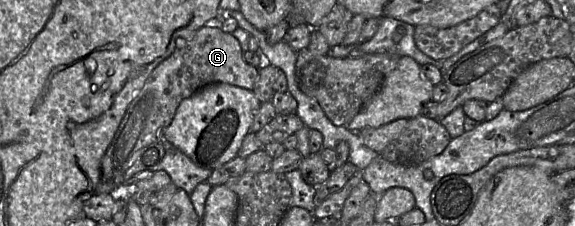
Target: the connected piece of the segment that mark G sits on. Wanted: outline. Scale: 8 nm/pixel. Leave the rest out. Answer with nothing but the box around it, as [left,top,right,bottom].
[97,23,259,193]

